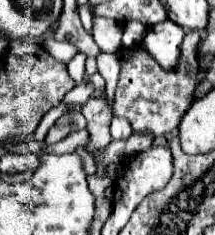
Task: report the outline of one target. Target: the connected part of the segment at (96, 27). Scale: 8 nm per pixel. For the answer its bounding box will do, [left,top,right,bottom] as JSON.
[92,17,122,53]

